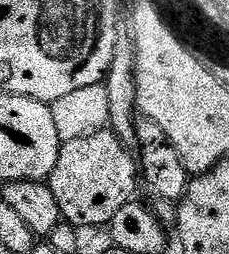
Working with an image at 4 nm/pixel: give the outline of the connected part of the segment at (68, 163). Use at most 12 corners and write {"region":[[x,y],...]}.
{"region":[[108,128],[61,145],[46,181],[60,217],[107,227],[138,162]]}

